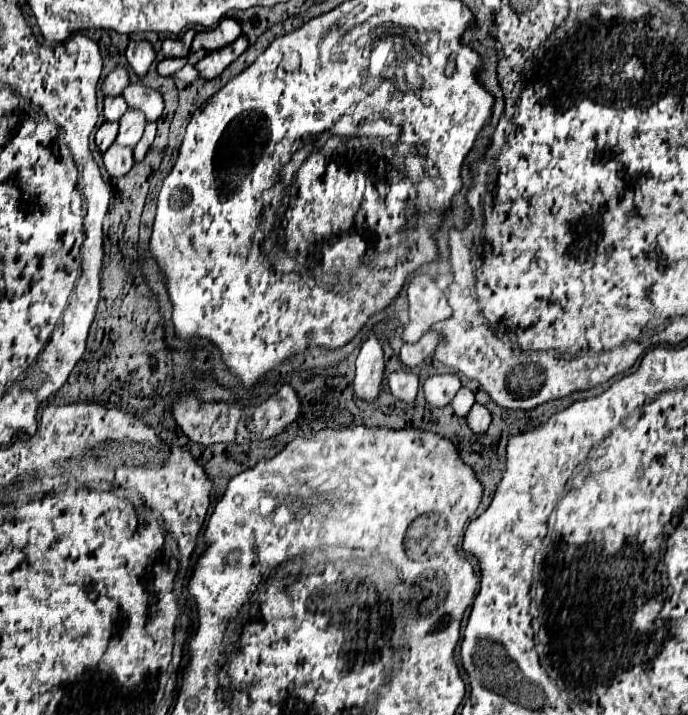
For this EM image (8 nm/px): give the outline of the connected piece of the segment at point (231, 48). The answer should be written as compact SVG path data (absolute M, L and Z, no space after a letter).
M242 34L236 38L236 42L220 48L220 50L214 50L214 52L208 52L198 64L196 68L200 70L200 76L204 78L216 78L230 62L234 62L244 50L248 48L248 38Z

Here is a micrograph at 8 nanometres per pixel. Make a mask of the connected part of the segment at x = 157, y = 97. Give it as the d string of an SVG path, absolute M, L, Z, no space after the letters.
M142 82L136 84L128 84L122 92L122 96L126 98L126 104L134 110L144 112L146 122L156 122L162 116L164 110L164 100L162 94L144 86Z

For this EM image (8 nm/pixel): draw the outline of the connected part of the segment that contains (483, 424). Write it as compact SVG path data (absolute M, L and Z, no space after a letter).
M476 404L476 406L470 410L470 414L466 416L466 420L468 420L468 426L472 428L472 432L482 434L482 432L488 430L488 426L490 426L490 422L492 422L492 414L490 414L490 410L484 408L482 404Z

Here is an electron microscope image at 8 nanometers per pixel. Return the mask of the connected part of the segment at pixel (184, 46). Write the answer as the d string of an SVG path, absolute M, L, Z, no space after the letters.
M192 32L190 34L184 34L180 38L166 38L162 42L164 56L168 56L168 58L188 56L188 52L190 52L190 40L192 40Z

